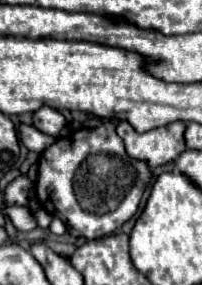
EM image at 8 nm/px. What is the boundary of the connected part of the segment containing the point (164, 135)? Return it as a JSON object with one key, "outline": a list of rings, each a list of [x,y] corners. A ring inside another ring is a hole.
{"outline":[[[129,121],[117,125],[117,135],[123,139],[129,157],[147,161],[149,167],[159,167],[175,161],[185,149],[185,123],[175,121],[165,127],[157,127],[145,133],[137,133]]]}

